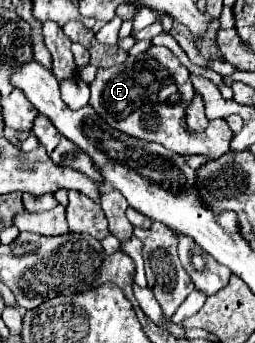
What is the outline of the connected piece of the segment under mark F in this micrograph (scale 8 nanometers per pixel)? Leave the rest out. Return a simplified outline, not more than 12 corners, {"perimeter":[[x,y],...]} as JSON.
{"perimeter":[[167,47],[99,67],[89,105],[111,127],[219,159],[229,125],[185,127],[189,71]]}

